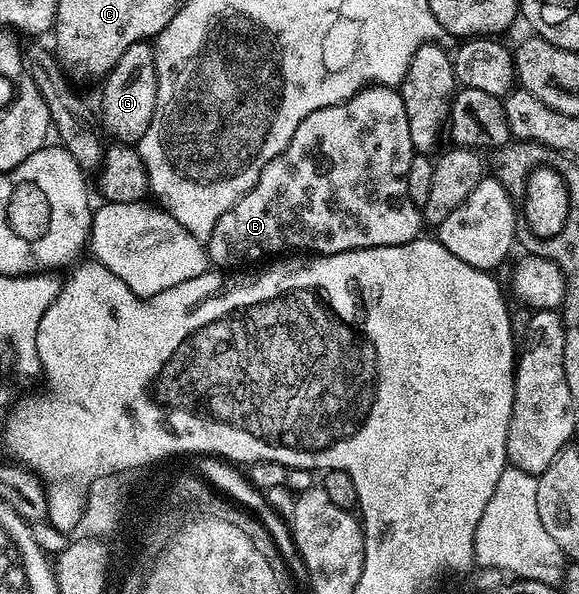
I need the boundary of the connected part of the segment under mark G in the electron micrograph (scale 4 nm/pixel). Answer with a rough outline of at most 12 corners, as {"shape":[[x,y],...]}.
{"shape":[[134,43],[103,80],[101,122],[138,143],[156,109],[154,47]]}

